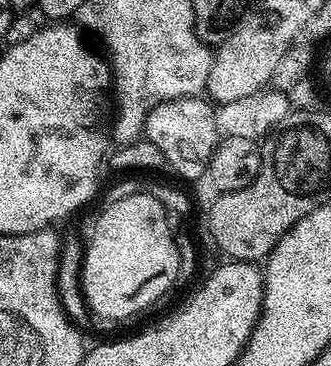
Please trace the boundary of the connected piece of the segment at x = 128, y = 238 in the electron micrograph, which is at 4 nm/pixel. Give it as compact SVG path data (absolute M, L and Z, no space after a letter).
M140 190L131 196L125 196L119 200L110 200L107 205L107 208L99 214L98 221L94 224L94 233L90 236L90 245L87 243L84 248L84 259L81 268L81 287L82 293L85 296L86 305L95 317L103 316L106 320L126 320L129 316L134 316L137 312L142 312L145 308L152 307L166 291L175 287L176 274L178 272L178 267L180 266L180 244L178 240L174 241L174 236L170 233L170 221L172 220L168 215L166 208L148 191Z

